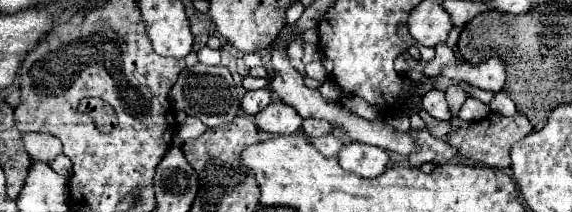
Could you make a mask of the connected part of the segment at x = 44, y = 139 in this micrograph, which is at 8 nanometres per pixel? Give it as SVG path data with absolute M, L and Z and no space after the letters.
M26 133L26 135L22 135L22 143L24 143L26 153L32 159L46 161L46 163L62 153L60 141L52 135L44 135L44 133Z

